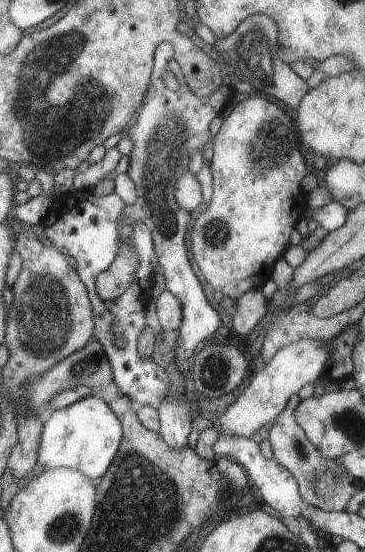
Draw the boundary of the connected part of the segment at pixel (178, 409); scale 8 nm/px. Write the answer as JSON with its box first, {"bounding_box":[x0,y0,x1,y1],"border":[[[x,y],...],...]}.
{"bounding_box":[157,394,195,452],"border":[[[184,394],[168,396],[168,400],[164,400],[157,407],[161,417],[160,436],[176,452],[182,452],[188,446],[188,436],[192,432],[192,414],[190,412],[193,407],[195,407],[195,403],[188,400]]]}

